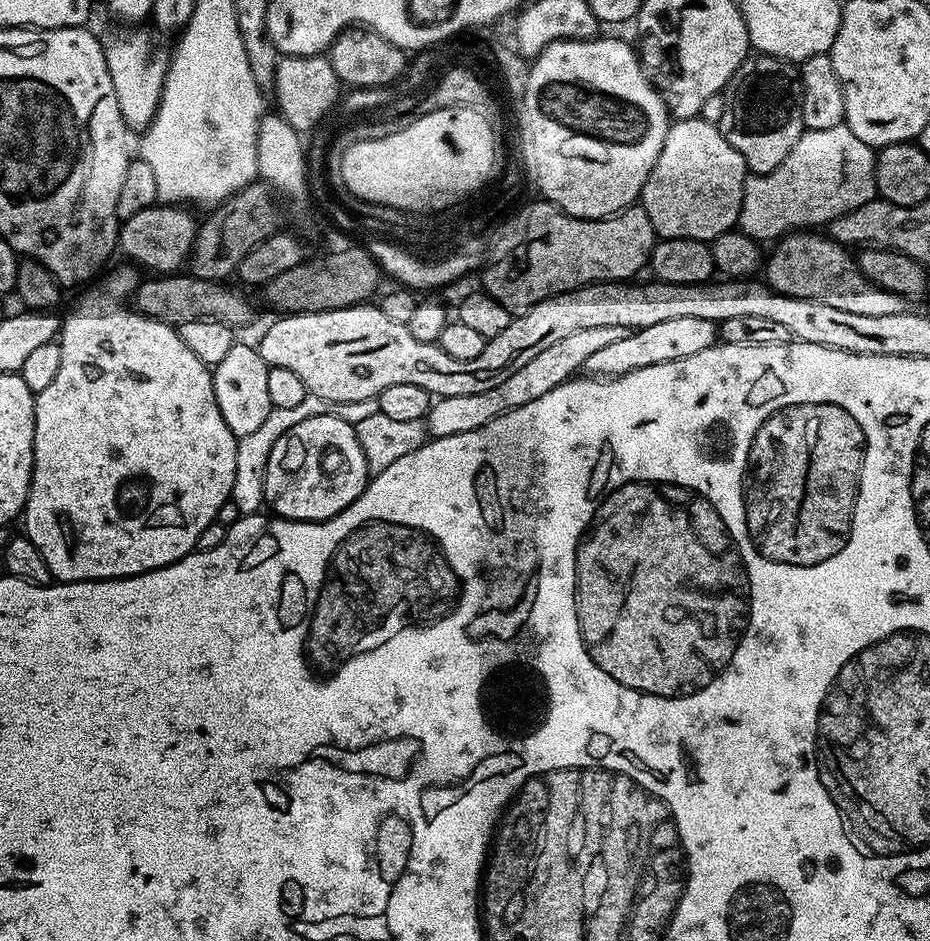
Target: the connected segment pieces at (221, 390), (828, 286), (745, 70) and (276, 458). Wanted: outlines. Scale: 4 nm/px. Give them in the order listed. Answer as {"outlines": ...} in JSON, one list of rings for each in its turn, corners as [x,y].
{"outlines":[[[[233,342],[226,358],[212,368],[212,385],[214,398],[218,402],[218,410],[222,410],[222,418],[226,418],[226,426],[237,438],[246,434],[254,434],[258,426],[265,422],[273,408],[270,402],[267,362],[262,358],[259,347]]],[[[796,230],[785,235],[775,245],[772,257],[767,257],[768,276],[766,283],[776,292],[794,298],[810,298],[834,306],[834,310],[847,310],[850,314],[866,314],[879,318],[885,314],[898,314],[905,311],[905,297],[890,290],[882,290],[876,284],[865,280],[860,273],[857,261],[848,257],[849,249],[837,244],[827,235],[815,236],[812,230]]],[[[753,55],[744,61],[722,95],[724,109],[718,127],[726,142],[742,154],[749,173],[763,174],[775,170],[806,131],[802,118],[799,67],[773,56]]],[[[337,416],[308,417],[290,426],[274,442],[269,461],[266,462],[264,504],[272,507],[269,509],[275,515],[286,520],[329,520],[360,497],[369,479],[367,456],[358,444],[353,425]]]]}

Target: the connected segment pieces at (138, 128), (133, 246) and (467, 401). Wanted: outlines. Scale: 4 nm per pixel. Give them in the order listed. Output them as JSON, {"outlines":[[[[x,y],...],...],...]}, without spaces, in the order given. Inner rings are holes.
{"outlines":[[[[124,30],[117,36],[112,36],[104,44],[104,57],[106,66],[110,70],[110,82],[114,82],[114,94],[118,98],[118,110],[122,110],[124,124],[133,133],[140,134],[152,125],[152,119],[156,117],[156,111],[160,105],[160,96],[164,93],[164,79],[168,77],[169,57],[159,56],[152,40],[140,30]]],[[[153,206],[123,221],[118,237],[118,248],[129,256],[133,265],[141,269],[153,268],[156,274],[176,274],[185,267],[196,240],[198,220],[184,206]]],[[[593,326],[587,330],[577,330],[575,334],[562,338],[562,342],[546,346],[546,350],[541,350],[535,358],[530,358],[530,362],[526,362],[522,370],[514,370],[514,374],[510,374],[506,382],[498,382],[498,386],[490,386],[490,390],[482,390],[482,394],[439,397],[428,410],[427,431],[433,437],[437,437],[466,434],[466,430],[478,430],[478,426],[486,426],[486,422],[518,406],[526,406],[526,402],[534,402],[534,398],[542,398],[542,394],[554,390],[554,386],[573,379],[583,369],[590,354],[603,350],[605,346],[611,346],[617,338],[626,338],[628,331],[629,329],[622,326]]]]}

